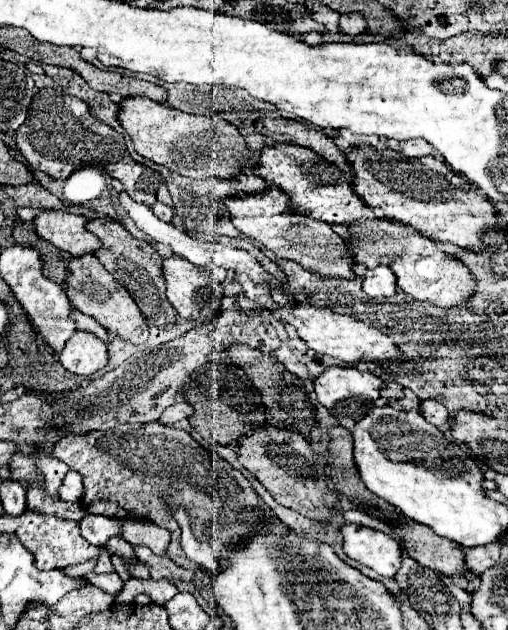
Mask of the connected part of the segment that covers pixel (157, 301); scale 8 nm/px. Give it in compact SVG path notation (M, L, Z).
M96 218L96 220L88 222L88 230L102 240L102 248L98 252L94 252L94 256L130 292L130 296L136 300L136 304L142 310L142 314L146 316L146 320L154 322L156 328L164 328L170 322L174 322L178 318L178 314L174 312L172 304L166 300L166 292L164 292L166 284L162 280L164 256L160 256L156 252L156 248L152 244L148 244L146 240L134 238L120 222Z

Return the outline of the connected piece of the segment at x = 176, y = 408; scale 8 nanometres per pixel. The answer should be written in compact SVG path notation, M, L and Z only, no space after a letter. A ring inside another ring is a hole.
M176 402L176 404L172 404L170 408L166 408L166 410L162 412L160 422L166 424L166 426L172 426L174 422L178 422L178 420L182 420L182 418L192 416L192 412L194 412L194 408L190 408L190 404L186 404L186 402Z

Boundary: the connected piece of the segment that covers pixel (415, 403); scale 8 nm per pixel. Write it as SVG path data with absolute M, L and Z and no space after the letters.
M404 390L404 398L402 400L396 400L396 402L388 402L388 404L392 404L394 408L398 408L398 410L420 410L420 404L422 404L422 400L412 392L412 390Z

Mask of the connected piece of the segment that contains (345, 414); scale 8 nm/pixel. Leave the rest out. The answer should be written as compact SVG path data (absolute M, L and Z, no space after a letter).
M330 366L324 374L314 380L314 390L318 402L334 416L334 418L352 418L362 420L370 408L374 408L376 400L380 398L382 380L370 372L360 372L352 366Z

